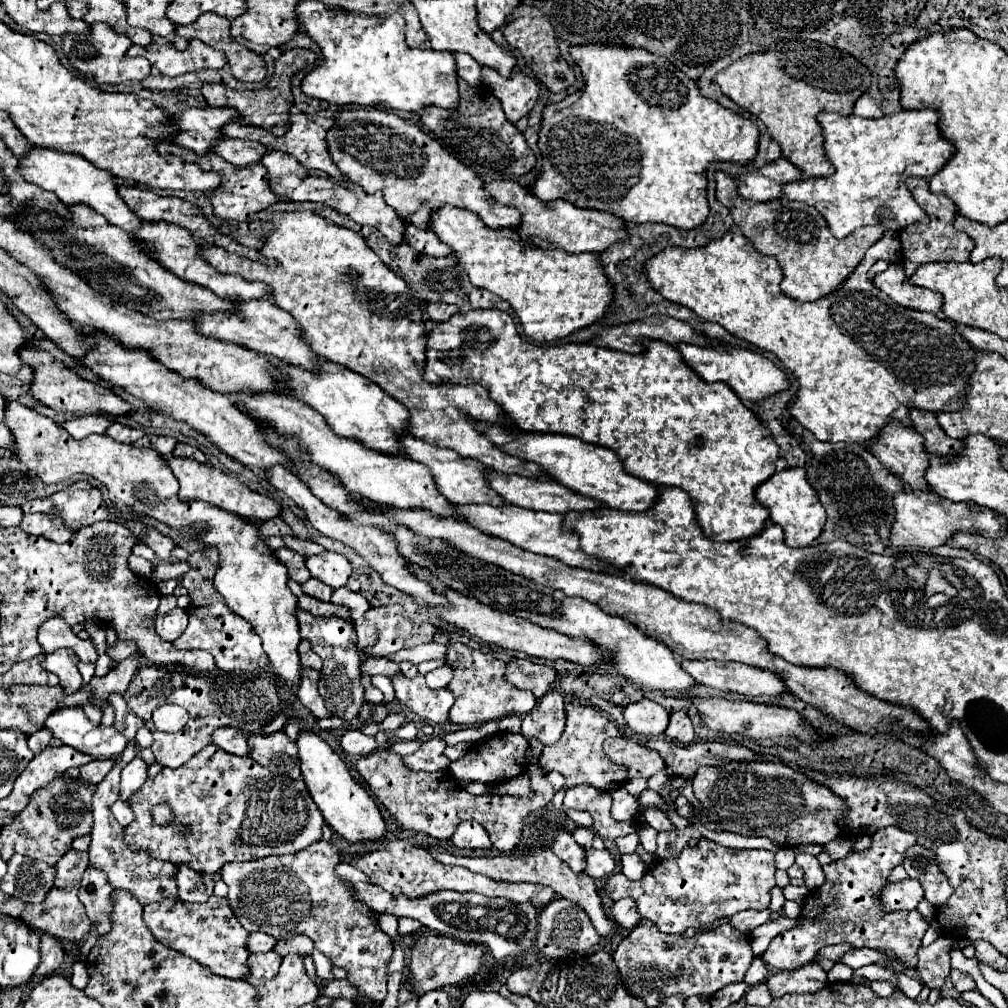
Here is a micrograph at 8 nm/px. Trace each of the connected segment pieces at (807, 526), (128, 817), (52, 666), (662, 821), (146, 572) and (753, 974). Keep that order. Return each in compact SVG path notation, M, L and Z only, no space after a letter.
M786 468L782 472L772 474L766 482L756 486L754 490L756 500L770 512L770 520L784 530L784 542L792 548L806 546L814 538L818 538L824 522L826 522L826 512L822 504L818 502L818 496L814 494L814 488L808 486L806 482L806 470L802 468Z
M118 800L114 806L112 806L112 814L114 818L122 824L122 826L128 826L132 820L134 820L134 814L130 810L130 804L124 802L124 800Z
M60 648L52 654L46 654L42 666L48 672L54 672L60 678L60 684L70 694L82 686L82 676L78 672L78 656L70 648Z
M640 808L640 812L636 814L636 818L638 820L642 820L642 822L646 822L648 826L652 826L654 830L676 830L676 826L672 824L672 820L662 812L662 810L658 810L658 808Z
M132 554L128 562L130 562L130 568L132 568L134 574L138 574L138 576L146 576L146 578L152 574L152 568L154 568L154 566L152 566L148 560L144 560L144 558Z
M754 958L750 970L748 970L746 976L744 976L744 982L752 988L752 986L756 986L756 984L762 984L762 982L766 980L766 974L768 974L768 970L766 970L764 960L762 960L762 958Z

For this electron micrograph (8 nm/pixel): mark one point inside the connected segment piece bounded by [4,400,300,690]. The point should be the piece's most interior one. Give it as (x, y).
(251, 581)

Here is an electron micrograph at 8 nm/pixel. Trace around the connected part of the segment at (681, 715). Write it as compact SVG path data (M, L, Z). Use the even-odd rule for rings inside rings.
M678 710L670 716L670 724L664 732L672 742L678 744L690 744L694 740L694 730L692 730L692 722L688 718L688 714L684 710Z

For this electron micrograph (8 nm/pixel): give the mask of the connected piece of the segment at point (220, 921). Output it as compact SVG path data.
M210 896L204 904L188 904L175 902L166 898L164 902L144 906L144 920L152 930L154 938L166 942L170 948L194 958L196 962L208 966L214 974L232 978L232 980L246 980L248 978L248 936L246 928L238 922L234 912L230 910L228 898Z

